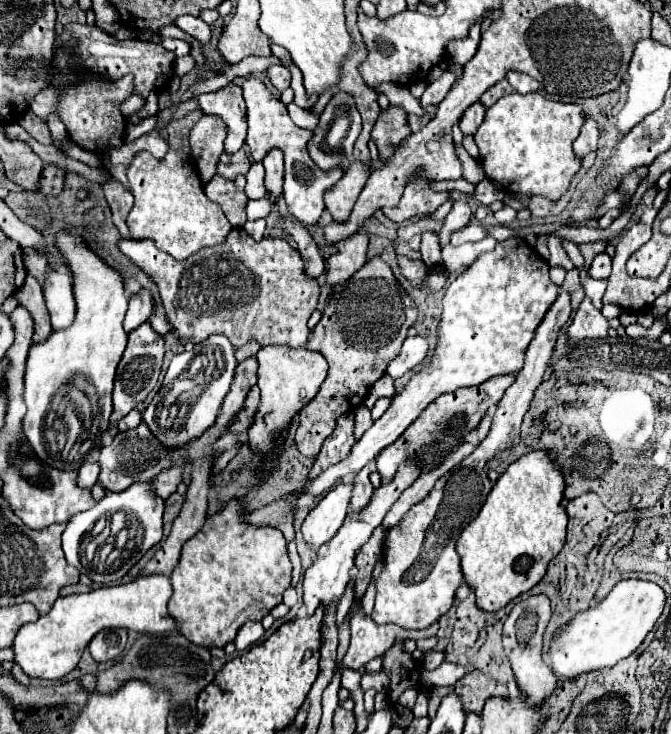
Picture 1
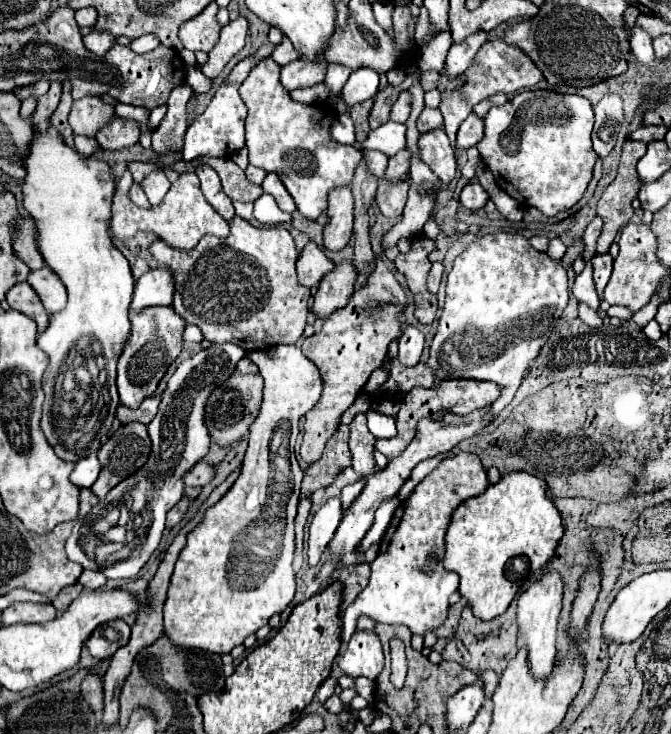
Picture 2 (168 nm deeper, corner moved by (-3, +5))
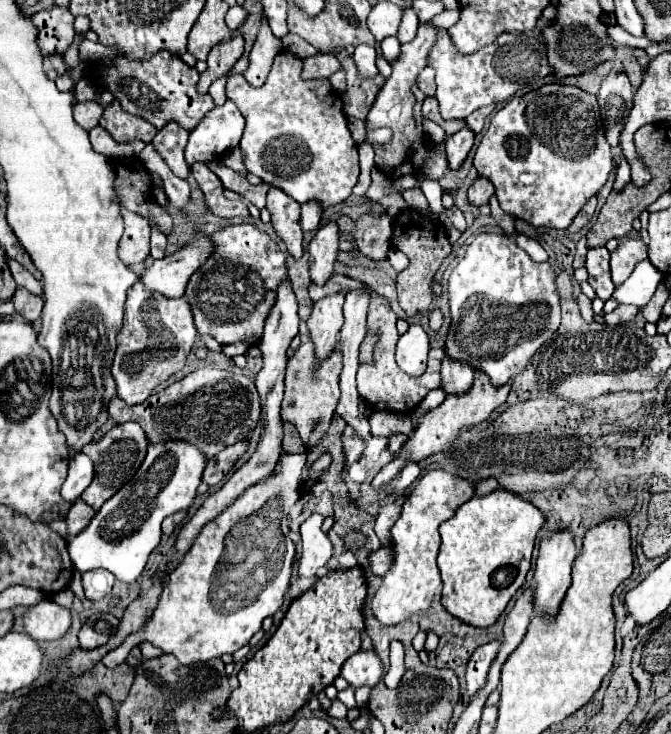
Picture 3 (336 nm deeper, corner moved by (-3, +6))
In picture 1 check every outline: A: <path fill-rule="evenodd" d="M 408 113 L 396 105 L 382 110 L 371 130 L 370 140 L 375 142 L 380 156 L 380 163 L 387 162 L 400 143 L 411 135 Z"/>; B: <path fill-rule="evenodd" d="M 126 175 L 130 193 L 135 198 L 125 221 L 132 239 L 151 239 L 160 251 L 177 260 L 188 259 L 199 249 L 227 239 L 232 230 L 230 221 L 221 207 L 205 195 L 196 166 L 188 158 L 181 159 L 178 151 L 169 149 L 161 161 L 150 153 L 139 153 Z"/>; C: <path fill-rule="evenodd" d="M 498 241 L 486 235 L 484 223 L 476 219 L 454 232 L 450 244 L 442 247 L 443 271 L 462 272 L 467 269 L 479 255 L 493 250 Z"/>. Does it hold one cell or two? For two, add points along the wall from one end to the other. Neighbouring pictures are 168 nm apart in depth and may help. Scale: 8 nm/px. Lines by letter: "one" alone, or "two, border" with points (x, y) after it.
A: one
B: one
C: two, border (486, 236), (478, 241), (468, 241), (458, 245), (450, 244)

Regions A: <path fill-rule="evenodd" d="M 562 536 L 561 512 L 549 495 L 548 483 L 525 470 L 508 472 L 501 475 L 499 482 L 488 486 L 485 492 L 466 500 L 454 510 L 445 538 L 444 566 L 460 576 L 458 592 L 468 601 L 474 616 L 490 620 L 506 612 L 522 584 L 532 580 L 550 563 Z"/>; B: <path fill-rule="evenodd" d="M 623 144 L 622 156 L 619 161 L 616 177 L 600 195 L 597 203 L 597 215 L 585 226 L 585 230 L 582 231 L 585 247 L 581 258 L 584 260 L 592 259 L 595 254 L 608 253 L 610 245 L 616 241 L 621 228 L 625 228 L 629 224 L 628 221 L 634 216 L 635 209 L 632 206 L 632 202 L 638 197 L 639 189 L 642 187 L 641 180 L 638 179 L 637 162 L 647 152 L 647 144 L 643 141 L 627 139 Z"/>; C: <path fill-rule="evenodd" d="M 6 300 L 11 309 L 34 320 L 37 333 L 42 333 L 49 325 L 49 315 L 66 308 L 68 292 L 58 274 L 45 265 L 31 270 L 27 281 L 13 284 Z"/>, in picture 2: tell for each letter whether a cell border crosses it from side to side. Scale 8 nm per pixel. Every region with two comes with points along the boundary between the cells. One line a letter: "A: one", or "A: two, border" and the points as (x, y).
A: one
B: two, border (597, 215), (603, 220), (601, 231), (596, 240), (595, 251), (597, 253)
C: two, border (27, 280), (39, 298), (48, 315)

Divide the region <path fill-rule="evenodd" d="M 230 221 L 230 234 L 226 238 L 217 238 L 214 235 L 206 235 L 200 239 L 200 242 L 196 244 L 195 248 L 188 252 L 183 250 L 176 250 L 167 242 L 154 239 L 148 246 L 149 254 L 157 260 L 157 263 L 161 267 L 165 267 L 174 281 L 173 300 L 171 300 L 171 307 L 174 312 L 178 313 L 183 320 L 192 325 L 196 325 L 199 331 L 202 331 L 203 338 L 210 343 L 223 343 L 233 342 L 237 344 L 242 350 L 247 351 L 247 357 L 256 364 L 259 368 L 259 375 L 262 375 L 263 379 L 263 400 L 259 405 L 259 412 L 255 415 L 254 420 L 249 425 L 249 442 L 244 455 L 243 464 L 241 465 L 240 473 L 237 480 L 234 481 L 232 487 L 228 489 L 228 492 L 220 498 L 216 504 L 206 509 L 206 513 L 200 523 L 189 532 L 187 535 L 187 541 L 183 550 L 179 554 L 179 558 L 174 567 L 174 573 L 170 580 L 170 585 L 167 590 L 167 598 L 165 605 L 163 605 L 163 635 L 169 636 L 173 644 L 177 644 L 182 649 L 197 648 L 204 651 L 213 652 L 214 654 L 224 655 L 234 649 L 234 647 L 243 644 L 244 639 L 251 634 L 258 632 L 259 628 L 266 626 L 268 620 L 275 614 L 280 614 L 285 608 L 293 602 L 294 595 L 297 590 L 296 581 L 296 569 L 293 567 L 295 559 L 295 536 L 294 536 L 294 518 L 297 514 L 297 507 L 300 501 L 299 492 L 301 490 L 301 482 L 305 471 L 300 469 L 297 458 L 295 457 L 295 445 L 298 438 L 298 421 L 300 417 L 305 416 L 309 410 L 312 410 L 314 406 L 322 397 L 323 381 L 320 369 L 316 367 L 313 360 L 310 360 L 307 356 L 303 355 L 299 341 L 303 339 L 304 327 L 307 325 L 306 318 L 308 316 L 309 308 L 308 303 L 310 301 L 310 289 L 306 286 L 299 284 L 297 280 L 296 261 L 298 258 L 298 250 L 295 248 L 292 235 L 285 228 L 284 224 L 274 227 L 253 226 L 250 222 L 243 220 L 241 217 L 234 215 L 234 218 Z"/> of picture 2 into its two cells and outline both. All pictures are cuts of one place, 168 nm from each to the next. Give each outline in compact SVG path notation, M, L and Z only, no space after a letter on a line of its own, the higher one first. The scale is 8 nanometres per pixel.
M237 215L229 221L229 236L206 235L188 252L176 250L159 238L150 243L149 254L173 276L171 307L187 323L196 325L210 343L233 342L245 351L269 351L280 344L298 344L307 325L311 288L302 286L297 280L295 264L299 253L292 235L284 224L258 228Z
M297 343L292 345L280 344L274 347L273 350L253 350L247 351L247 357L256 364L259 368L259 375L263 379L263 400L259 405L259 412L255 415L254 420L249 425L249 442L244 455L243 464L241 465L240 473L237 480L234 481L232 487L228 492L220 498L216 504L206 509L206 513L200 523L189 532L187 541L183 550L179 554L179 558L174 567L174 573L170 580L170 585L167 590L167 598L165 605L163 605L163 635L169 636L173 644L177 644L182 649L197 648L204 651L213 652L214 654L224 655L234 649L234 647L243 644L244 639L251 634L258 632L259 628L266 626L268 620L275 614L280 614L285 608L293 602L294 595L297 590L296 569L293 567L295 559L295 536L294 536L294 518L297 514L297 507L300 501L299 492L301 490L301 482L305 471L300 469L297 458L295 457L295 445L298 438L298 421L300 417L305 416L309 410L314 406L322 397L323 381L320 369L316 367L313 360L303 355L300 346Z

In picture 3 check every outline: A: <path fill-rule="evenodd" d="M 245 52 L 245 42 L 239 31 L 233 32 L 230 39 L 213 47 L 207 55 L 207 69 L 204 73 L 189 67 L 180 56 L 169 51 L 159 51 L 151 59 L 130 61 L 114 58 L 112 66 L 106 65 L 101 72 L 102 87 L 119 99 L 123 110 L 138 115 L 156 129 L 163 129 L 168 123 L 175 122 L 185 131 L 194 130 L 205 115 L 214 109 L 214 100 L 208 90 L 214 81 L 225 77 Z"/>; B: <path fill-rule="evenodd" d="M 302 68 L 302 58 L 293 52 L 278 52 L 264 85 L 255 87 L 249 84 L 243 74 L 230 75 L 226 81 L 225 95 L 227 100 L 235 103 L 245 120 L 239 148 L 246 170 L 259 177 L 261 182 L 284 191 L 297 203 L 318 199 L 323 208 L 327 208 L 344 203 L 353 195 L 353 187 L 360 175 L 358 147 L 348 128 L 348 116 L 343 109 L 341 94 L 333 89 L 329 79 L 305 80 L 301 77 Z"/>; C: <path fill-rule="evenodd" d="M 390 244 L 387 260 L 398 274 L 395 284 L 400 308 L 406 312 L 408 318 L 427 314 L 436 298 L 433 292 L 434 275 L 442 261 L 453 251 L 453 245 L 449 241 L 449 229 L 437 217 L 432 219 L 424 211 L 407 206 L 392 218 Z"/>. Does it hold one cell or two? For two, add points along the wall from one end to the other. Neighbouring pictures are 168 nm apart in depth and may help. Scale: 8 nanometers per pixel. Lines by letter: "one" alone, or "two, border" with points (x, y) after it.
A: two, border (201, 74), (195, 89), (201, 94), (207, 94)
B: one
C: two, border (391, 247), (397, 248), (408, 260), (407, 266), (398, 274)

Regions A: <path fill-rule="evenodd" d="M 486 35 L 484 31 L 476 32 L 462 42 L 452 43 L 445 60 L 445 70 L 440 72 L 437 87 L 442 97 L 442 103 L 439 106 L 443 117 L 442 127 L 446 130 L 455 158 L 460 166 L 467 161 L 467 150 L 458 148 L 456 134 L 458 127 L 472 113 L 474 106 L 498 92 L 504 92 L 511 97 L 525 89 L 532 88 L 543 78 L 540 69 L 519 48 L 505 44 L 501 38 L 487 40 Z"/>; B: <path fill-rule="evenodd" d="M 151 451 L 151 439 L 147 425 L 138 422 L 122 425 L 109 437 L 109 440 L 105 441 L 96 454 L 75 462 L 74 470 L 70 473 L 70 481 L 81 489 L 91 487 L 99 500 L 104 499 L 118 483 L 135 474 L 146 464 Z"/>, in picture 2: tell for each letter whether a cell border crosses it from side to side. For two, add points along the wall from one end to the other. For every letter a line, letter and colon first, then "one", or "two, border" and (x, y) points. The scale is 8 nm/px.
A: two, border (487, 41), (477, 50), (469, 66), (456, 78), (448, 78), (443, 73), (444, 70)
B: two, border (96, 454), (100, 464), (100, 471), (91, 487)

